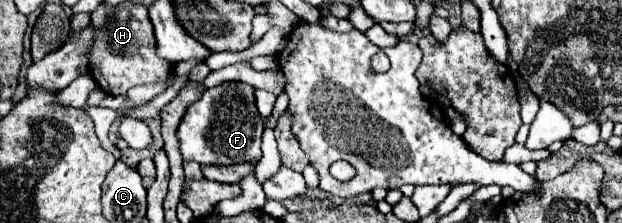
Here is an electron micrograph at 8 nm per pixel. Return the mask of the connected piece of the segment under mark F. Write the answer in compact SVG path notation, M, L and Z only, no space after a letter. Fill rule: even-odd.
M223 82L205 90L203 96L187 108L177 126L183 160L199 162L201 166L229 166L261 160L263 118L257 112L253 92L255 88L243 82Z

